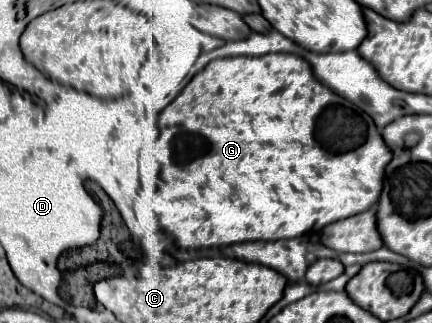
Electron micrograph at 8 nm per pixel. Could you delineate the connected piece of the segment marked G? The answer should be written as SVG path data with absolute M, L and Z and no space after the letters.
M266 54L262 58L222 58L212 60L202 72L198 72L190 84L182 90L182 94L162 110L160 114L160 144L170 146L170 164L162 166L162 184L154 196L152 210L160 222L160 228L174 238L180 248L208 248L208 246L228 246L236 242L250 240L282 240L296 238L313 228L324 228L336 220L350 218L354 214L366 212L378 202L382 190L384 168L392 160L392 152L382 140L376 124L368 114L356 108L352 102L338 96L334 90L328 90L316 76L312 74L310 64L296 54Z

